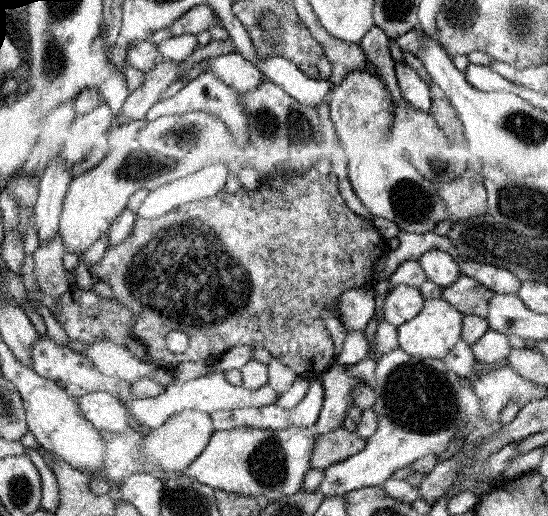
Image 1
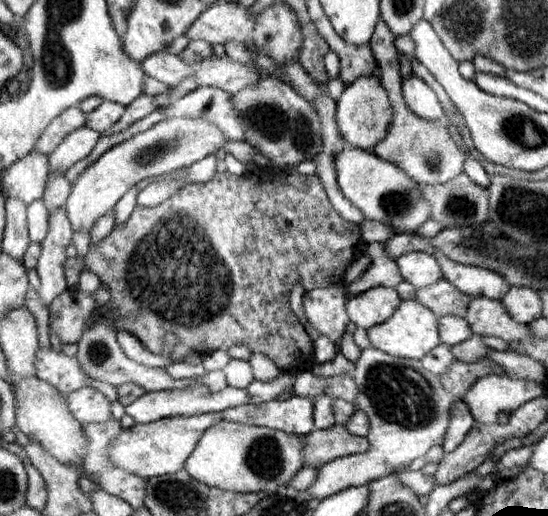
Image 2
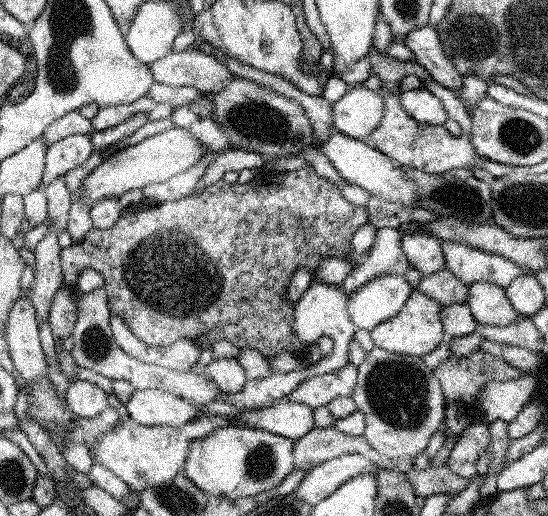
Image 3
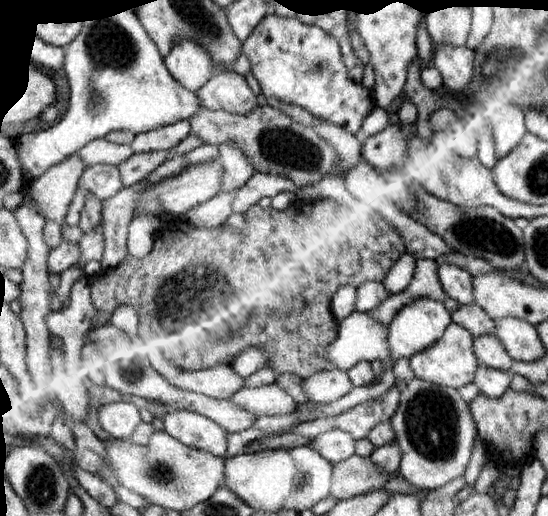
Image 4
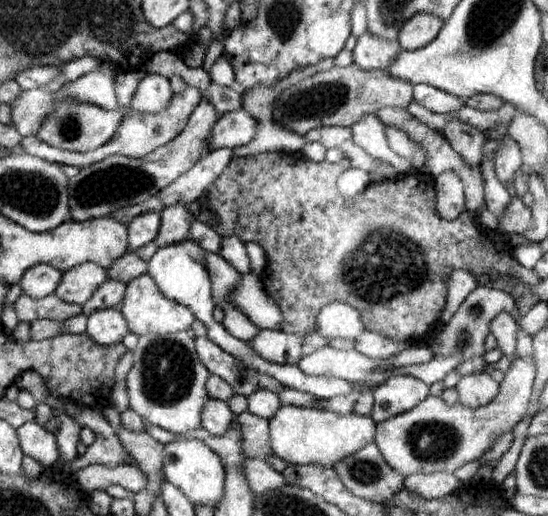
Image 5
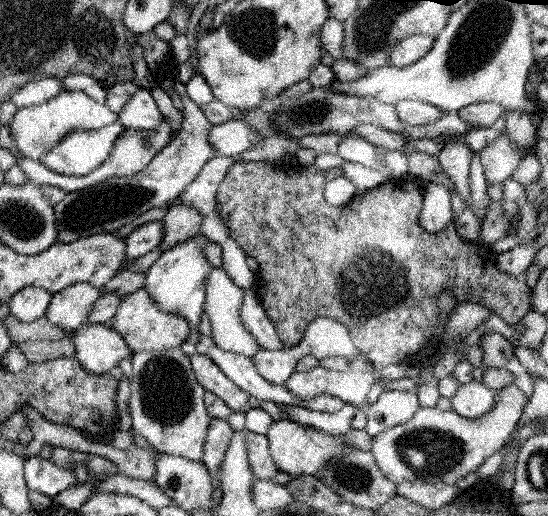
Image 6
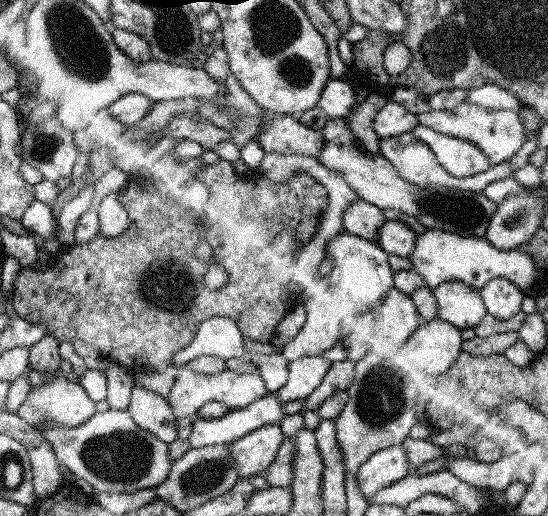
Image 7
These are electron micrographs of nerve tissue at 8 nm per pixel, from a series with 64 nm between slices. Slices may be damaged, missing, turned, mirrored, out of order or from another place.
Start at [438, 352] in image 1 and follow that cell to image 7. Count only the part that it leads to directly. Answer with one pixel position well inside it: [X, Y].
[388, 329]

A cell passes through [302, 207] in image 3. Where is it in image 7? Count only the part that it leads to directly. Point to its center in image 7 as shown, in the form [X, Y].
[139, 299]

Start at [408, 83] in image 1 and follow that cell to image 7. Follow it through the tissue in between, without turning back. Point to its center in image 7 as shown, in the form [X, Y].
[394, 120]

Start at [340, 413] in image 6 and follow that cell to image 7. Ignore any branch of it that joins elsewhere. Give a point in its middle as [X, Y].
[269, 411]

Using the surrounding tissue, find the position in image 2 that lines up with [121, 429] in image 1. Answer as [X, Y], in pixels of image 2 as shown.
[111, 427]

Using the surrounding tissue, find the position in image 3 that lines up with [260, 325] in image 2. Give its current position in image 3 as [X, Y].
[256, 322]

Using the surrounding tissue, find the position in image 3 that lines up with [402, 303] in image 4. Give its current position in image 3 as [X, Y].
[359, 276]

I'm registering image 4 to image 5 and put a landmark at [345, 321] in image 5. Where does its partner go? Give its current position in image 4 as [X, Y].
[244, 359]

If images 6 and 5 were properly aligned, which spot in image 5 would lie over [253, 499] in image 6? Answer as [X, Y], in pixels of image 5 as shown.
[256, 482]

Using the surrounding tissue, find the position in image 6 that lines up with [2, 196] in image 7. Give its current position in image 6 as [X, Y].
[547, 194]

